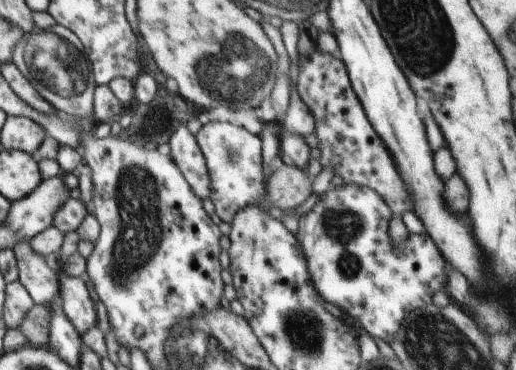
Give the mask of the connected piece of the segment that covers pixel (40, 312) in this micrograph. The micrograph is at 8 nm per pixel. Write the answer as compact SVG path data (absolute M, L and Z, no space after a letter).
M36 304L25 317L20 331L27 337L30 346L46 348L49 344L49 327L51 321L49 304Z

